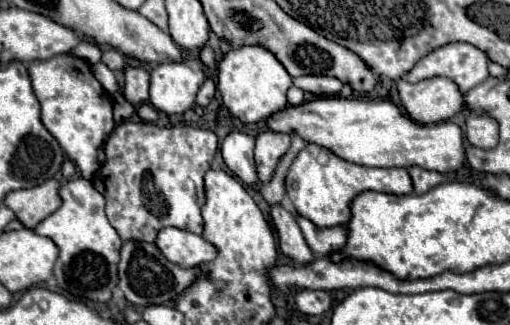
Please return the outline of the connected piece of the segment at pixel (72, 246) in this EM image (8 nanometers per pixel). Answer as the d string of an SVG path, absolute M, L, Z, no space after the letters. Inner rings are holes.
M84 177L72 179L60 187L60 195L62 207L42 219L34 231L50 237L60 249L58 263L64 267L54 267L58 287L72 299L104 303L112 297L112 289L118 283L118 255L122 239L104 213L104 195L92 185L92 181Z

